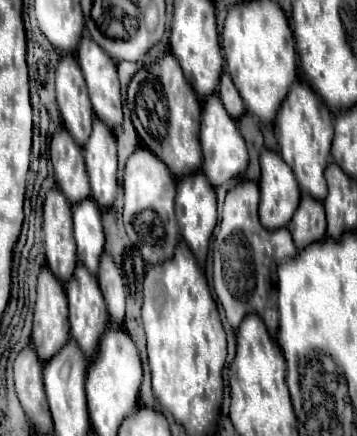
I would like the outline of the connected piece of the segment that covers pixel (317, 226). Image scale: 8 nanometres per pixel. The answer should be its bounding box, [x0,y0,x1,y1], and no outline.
[287,194,327,248]

